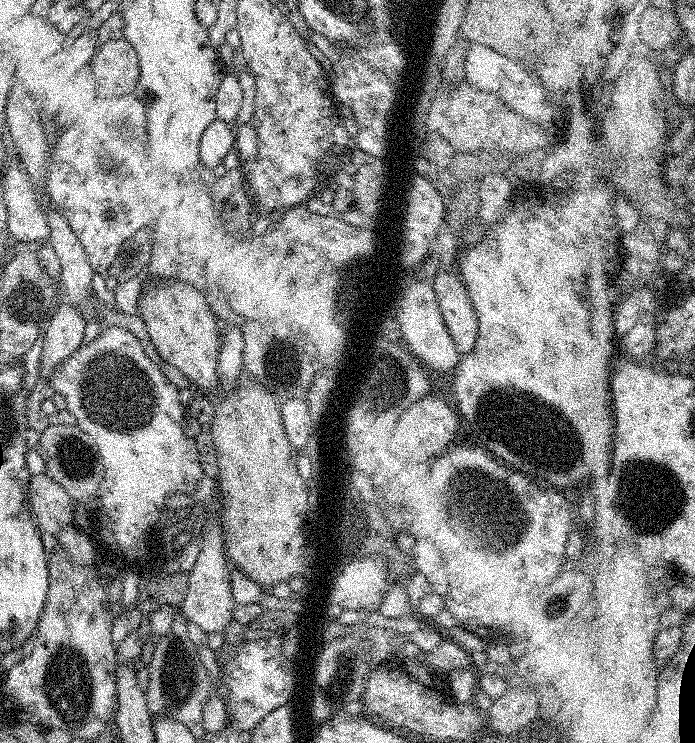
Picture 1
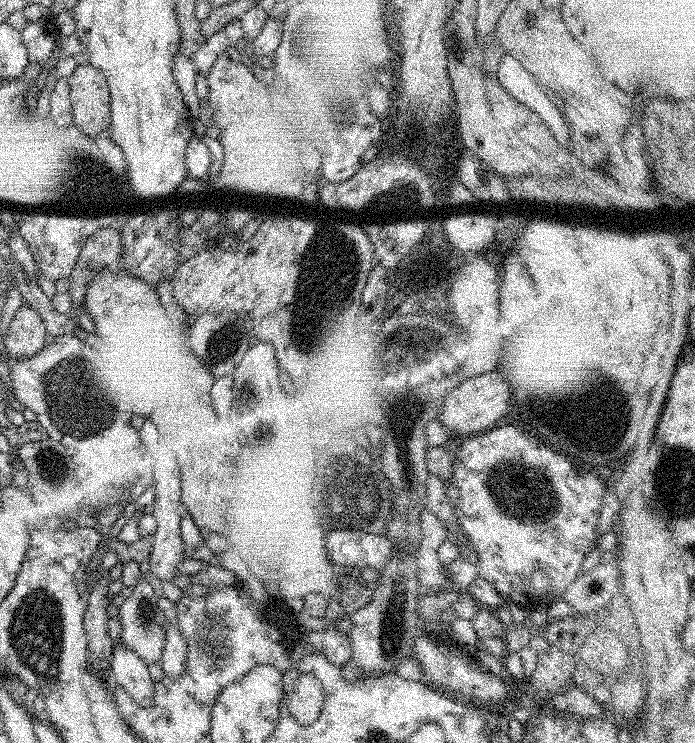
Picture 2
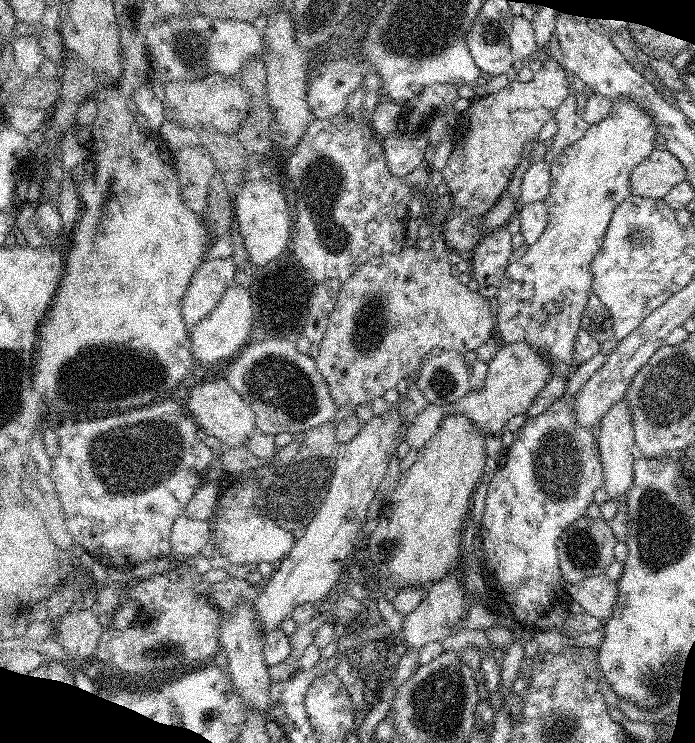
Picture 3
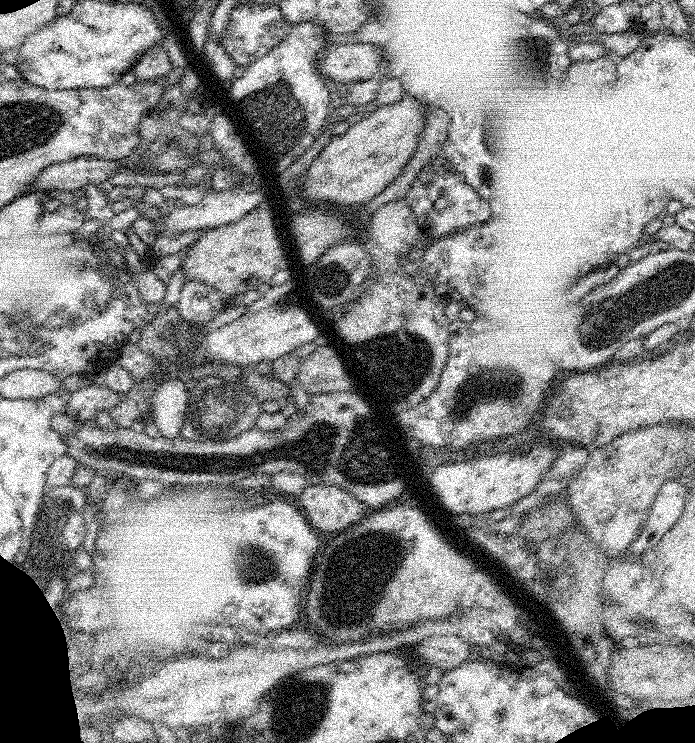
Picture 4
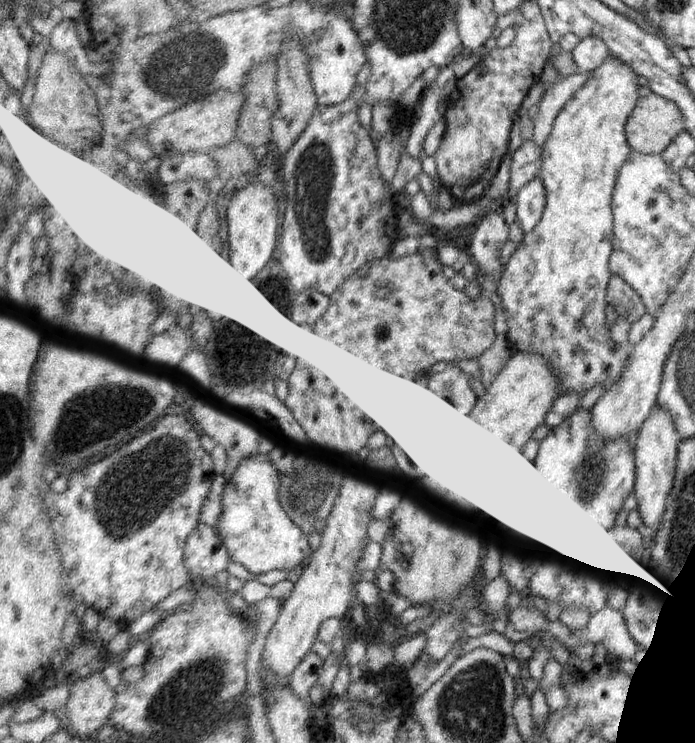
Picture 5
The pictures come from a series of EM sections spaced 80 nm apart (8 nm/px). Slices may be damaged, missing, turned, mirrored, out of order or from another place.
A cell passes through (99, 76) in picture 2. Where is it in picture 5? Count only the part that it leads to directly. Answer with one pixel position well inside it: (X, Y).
(654, 121)

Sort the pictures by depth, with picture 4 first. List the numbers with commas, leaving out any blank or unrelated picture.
4, 2, 1, 3, 5

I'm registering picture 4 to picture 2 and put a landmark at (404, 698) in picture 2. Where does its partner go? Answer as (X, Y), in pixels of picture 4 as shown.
(30, 468)

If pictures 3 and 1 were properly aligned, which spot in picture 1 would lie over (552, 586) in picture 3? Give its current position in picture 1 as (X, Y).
(100, 515)

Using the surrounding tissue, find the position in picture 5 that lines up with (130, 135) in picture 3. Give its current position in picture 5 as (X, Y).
(121, 174)

